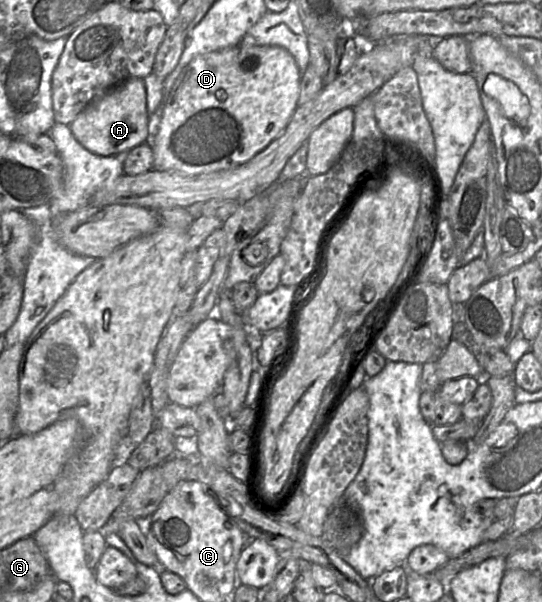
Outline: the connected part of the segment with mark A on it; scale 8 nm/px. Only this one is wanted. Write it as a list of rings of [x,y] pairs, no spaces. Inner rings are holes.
[[[130,78],[94,99],[69,127],[75,139],[86,150],[107,157],[144,144],[148,137],[148,123],[144,80]]]

